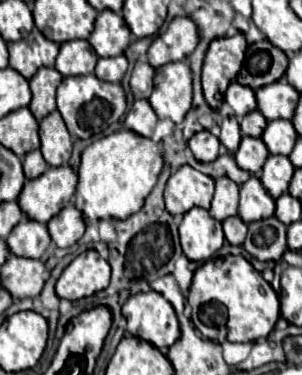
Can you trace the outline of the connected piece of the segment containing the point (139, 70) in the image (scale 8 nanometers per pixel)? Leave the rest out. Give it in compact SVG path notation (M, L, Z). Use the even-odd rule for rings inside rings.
M141 57L135 63L135 69L131 73L131 91L135 97L149 99L149 95L153 91L153 75L155 75L155 69L147 63L145 57Z

